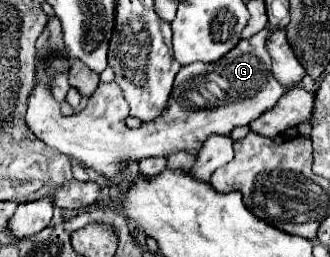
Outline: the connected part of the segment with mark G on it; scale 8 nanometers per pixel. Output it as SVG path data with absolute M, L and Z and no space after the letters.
M48 28L36 40L36 82L34 92L28 98L26 124L36 138L44 144L56 148L68 158L76 158L86 168L96 170L106 180L114 184L124 182L124 172L128 164L140 162L150 156L168 158L174 152L190 152L198 154L204 140L212 134L230 136L236 126L246 126L280 100L284 92L288 92L270 70L270 54L266 50L268 28L258 32L248 40L240 40L228 56L216 60L216 64L194 62L182 66L176 74L174 88L168 100L168 108L156 120L142 122L138 128L128 128L128 104L120 92L116 82L100 82L97 89L88 98L83 111L74 116L62 116L58 102L50 92L52 72L68 70L70 60L60 52L52 52L48 46Z

